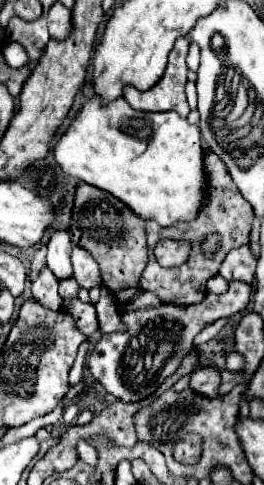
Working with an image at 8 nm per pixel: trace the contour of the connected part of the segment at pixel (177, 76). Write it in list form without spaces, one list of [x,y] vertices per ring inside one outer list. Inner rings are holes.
[[[183,36],[175,42],[171,54],[169,54],[169,64],[161,80],[145,90],[137,92],[133,86],[125,86],[125,100],[135,108],[135,110],[149,110],[149,112],[167,112],[175,110],[181,118],[187,118],[189,114],[189,104],[185,96],[185,84],[187,84],[187,56],[189,50],[189,38]]]

